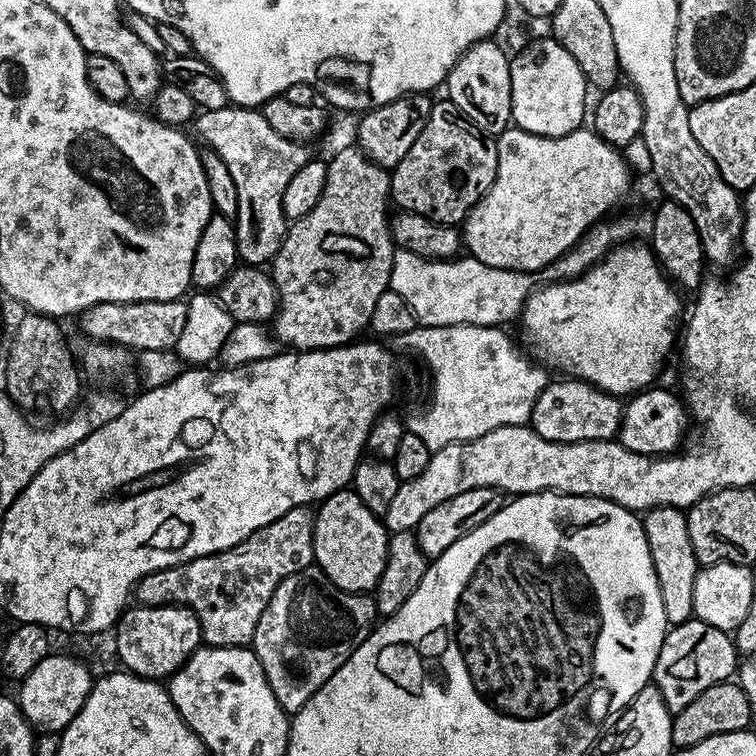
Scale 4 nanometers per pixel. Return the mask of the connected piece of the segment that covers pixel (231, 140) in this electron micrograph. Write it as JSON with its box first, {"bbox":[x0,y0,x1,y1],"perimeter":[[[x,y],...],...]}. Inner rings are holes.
{"bbox":[194,106,310,265],"perimeter":[[[229,106],[222,110],[201,111],[194,121],[194,129],[207,147],[225,157],[238,190],[238,210],[234,217],[236,255],[245,265],[267,265],[277,254],[288,233],[289,220],[282,210],[282,194],[290,178],[310,158],[307,144],[282,138],[266,122],[263,111],[254,108]]]}

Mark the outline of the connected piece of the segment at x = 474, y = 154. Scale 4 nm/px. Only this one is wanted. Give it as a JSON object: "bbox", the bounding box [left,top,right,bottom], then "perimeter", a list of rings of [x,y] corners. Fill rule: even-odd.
{"bbox":[390,98,498,225],"perimeter":[[[447,98],[437,99],[433,103],[430,110],[430,118],[426,118],[426,126],[422,126],[422,134],[418,134],[417,140],[414,141],[414,146],[410,146],[409,152],[406,154],[406,158],[402,158],[402,162],[398,162],[396,168],[391,169],[390,172],[390,196],[394,201],[397,209],[413,212],[414,214],[422,214],[422,218],[430,218],[434,222],[439,224],[454,224],[459,225],[463,221],[464,217],[468,215],[468,211],[471,210],[479,202],[480,199],[487,194],[490,190],[490,186],[494,182],[496,177],[496,171],[498,170],[498,154],[496,153],[495,143],[489,137],[485,136],[483,132],[478,130],[478,126],[474,126],[470,122],[470,118],[466,118],[466,114],[462,114],[462,110],[458,110],[458,106],[454,106],[454,102]]]}

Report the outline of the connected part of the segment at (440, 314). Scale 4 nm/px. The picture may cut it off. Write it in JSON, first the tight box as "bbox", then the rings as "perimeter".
{"bbox":[388,250,534,328],"perimeter":[[[396,250],[392,253],[388,282],[395,292],[406,298],[410,310],[414,310],[417,321],[423,327],[473,324],[495,328],[519,317],[526,298],[534,290],[532,280],[531,272],[511,272],[505,268],[486,266],[486,262],[481,260],[427,260],[413,252]]]}

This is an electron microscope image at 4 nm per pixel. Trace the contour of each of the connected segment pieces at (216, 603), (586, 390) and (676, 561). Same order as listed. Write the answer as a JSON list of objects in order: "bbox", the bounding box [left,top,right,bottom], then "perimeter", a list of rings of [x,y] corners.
[{"bbox":[135,506,315,648],"perimeter":[[[301,506],[282,514],[282,518],[270,522],[270,526],[262,526],[262,530],[250,534],[250,538],[246,538],[241,544],[235,544],[233,548],[146,574],[136,583],[135,603],[146,606],[179,604],[181,608],[189,608],[198,618],[203,643],[213,648],[243,648],[251,645],[258,618],[262,618],[262,610],[266,610],[277,586],[290,574],[313,567],[315,521],[313,509]]]},{"bbox":[530,379,624,444],"perimeter":[[[553,379],[544,387],[542,394],[538,394],[530,421],[532,431],[559,444],[613,439],[620,431],[620,419],[624,413],[621,397],[603,392],[587,380],[560,379],[564,380]]]},{"bbox":[642,508,702,625],"perimeter":[[[650,508],[643,513],[642,519],[658,578],[658,590],[662,590],[662,610],[666,610],[669,625],[693,619],[694,582],[702,565],[696,559],[694,546],[690,546],[687,515],[678,508]]]}]

